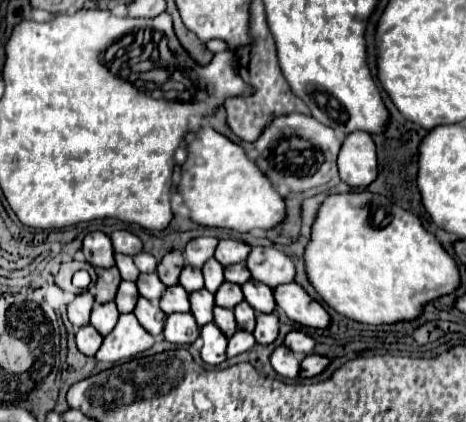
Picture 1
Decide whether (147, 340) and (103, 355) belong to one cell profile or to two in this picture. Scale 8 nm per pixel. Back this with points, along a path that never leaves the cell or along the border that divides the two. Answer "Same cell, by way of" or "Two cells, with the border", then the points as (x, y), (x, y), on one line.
Same cell, by way of (111, 356)

